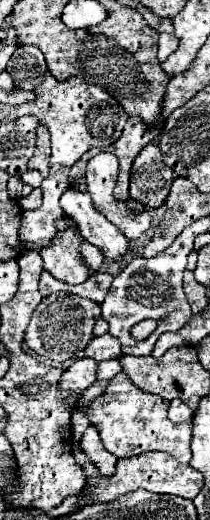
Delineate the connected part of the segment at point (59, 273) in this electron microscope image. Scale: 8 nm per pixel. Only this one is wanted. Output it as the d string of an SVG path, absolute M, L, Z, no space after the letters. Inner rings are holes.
M71 223L67 231L57 231L55 239L51 241L51 249L41 249L43 269L67 285L81 285L87 281L89 269L79 253L81 241L83 239L75 223Z

